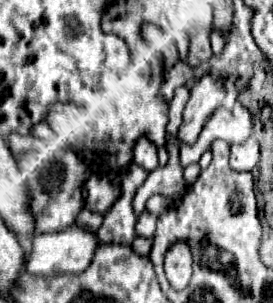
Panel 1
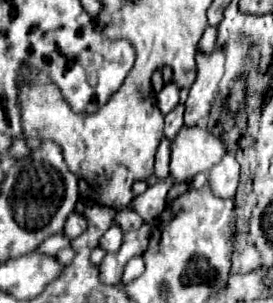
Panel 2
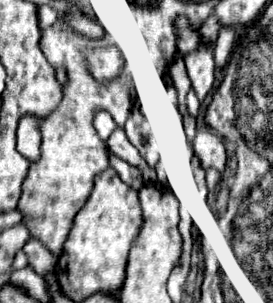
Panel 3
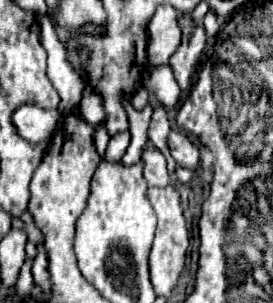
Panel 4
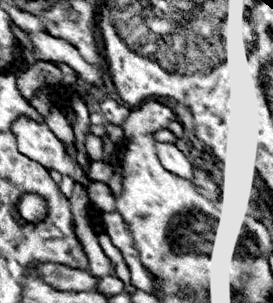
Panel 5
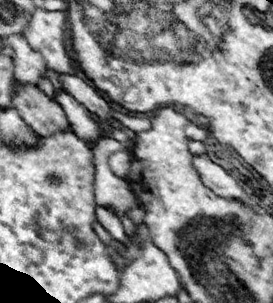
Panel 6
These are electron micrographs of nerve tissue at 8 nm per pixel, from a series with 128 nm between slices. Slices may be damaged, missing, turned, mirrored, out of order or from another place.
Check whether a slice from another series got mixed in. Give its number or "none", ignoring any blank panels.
none

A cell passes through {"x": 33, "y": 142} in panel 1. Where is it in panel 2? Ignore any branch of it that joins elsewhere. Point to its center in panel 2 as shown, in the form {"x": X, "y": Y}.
{"x": 2, "y": 142}

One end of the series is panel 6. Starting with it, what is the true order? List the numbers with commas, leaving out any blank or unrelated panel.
6, 5, 4, 3, 2, 1

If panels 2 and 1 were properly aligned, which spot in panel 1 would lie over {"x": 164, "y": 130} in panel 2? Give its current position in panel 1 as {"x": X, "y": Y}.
{"x": 174, "y": 111}

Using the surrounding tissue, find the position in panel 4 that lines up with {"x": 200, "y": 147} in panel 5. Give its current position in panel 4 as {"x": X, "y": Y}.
{"x": 184, "y": 207}

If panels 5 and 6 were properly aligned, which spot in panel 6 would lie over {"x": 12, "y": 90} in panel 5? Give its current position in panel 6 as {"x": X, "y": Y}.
{"x": 22, "y": 123}

